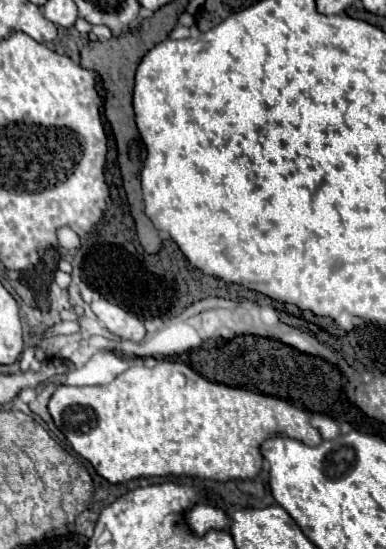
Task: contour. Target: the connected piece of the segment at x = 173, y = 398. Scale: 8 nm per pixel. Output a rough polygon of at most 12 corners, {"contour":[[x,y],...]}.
{"contour":[[153,357],[49,414],[99,476],[247,480],[305,410]]}

